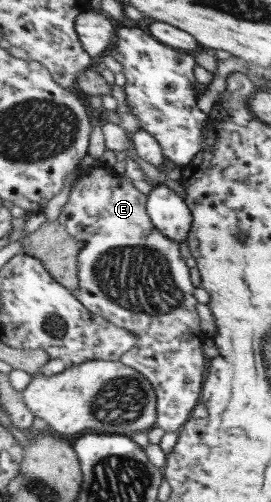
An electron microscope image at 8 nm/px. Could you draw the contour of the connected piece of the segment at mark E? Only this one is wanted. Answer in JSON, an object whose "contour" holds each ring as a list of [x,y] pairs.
{"contour":[[[96,166],[82,175],[75,185],[58,220],[80,243],[78,252],[78,277],[80,288],[76,294],[86,308],[102,315],[114,325],[126,327],[138,335],[138,344],[120,356],[120,362],[134,368],[153,383],[156,392],[156,426],[164,432],[179,431],[189,420],[194,406],[198,404],[207,378],[208,360],[204,354],[204,330],[198,314],[198,300],[194,296],[194,284],[190,268],[182,259],[182,250],[177,242],[166,236],[153,223],[149,214],[148,195],[142,194],[131,184],[129,177],[121,179],[111,168]]]}

